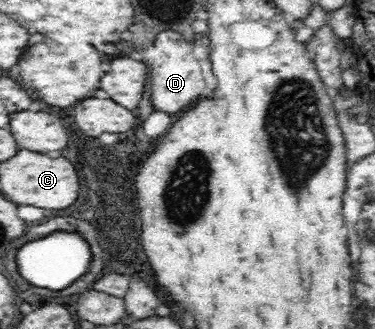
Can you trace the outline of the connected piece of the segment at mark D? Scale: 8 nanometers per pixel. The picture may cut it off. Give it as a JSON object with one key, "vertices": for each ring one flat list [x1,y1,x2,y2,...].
{"vertices":[[177,29,159,31,153,49,149,49,149,67,151,67,151,89,153,89,153,105,167,113,179,113,185,107,193,105,205,89,201,65,195,59,189,41]]}

